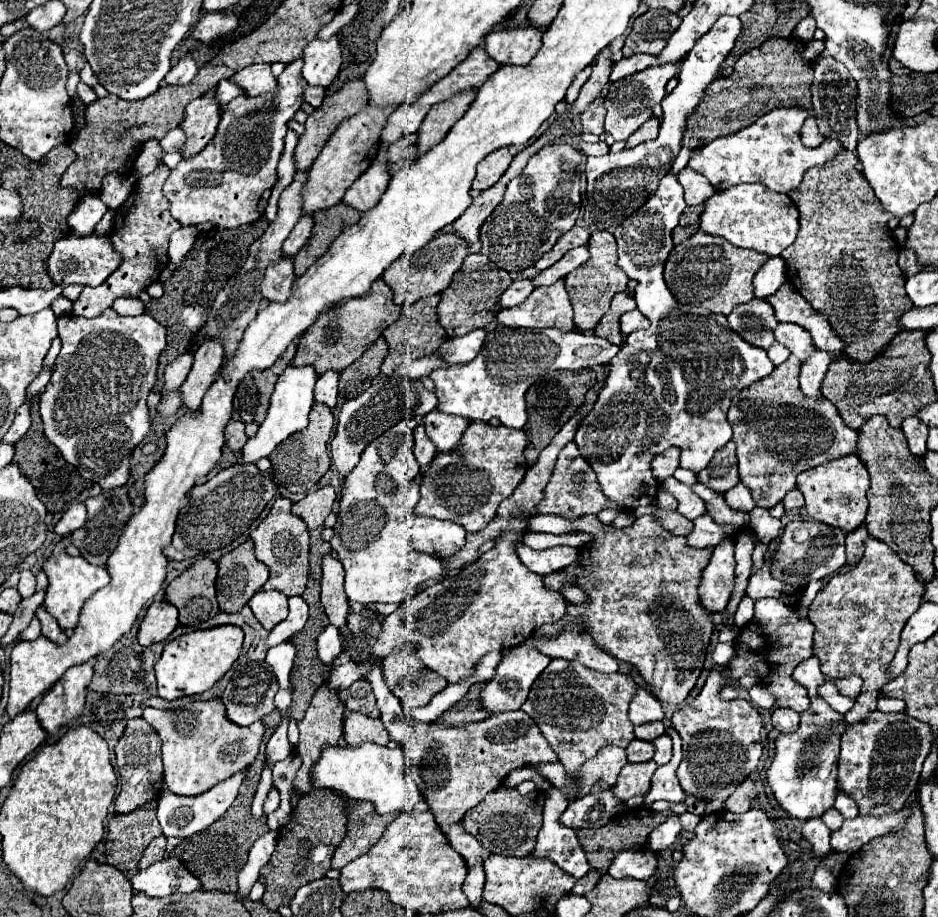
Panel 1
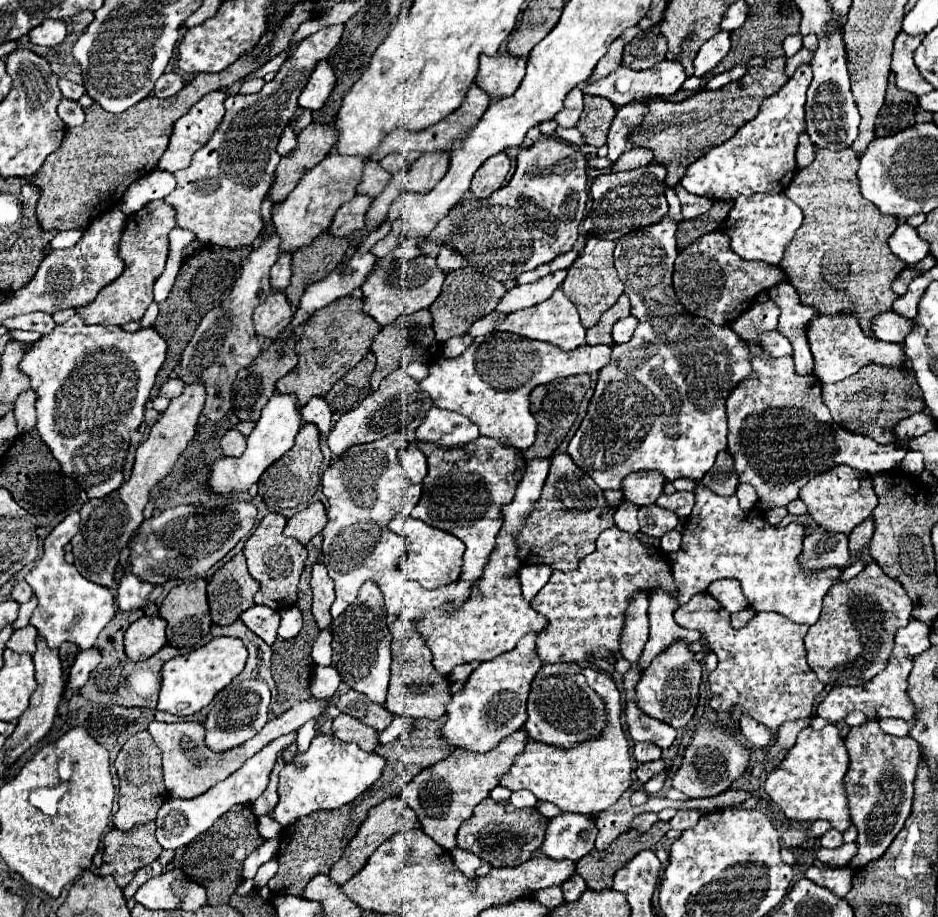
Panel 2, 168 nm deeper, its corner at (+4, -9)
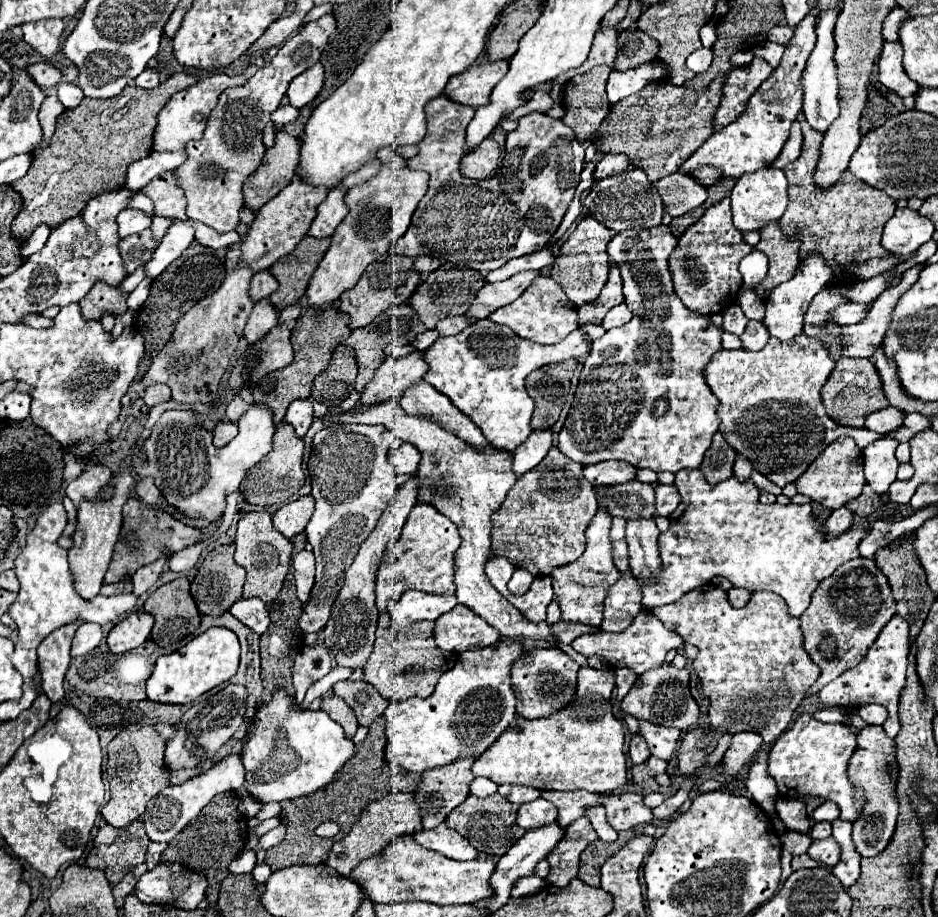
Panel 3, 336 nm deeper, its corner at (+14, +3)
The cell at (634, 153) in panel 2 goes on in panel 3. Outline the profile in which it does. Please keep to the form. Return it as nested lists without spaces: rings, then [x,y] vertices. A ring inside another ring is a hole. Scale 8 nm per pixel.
[[[606,154],[602,156],[602,160],[596,164],[596,170],[594,170],[594,180],[604,180],[608,176],[614,176],[614,174],[622,174],[624,170],[628,170],[628,162],[626,162],[626,156],[624,154]]]

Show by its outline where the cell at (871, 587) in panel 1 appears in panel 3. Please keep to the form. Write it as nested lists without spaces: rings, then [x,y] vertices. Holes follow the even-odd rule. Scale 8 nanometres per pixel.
[[[856,558],[838,566],[836,572],[818,586],[808,610],[800,620],[804,632],[804,648],[822,668],[822,674],[809,688],[807,696],[817,694],[822,686],[862,660],[880,630],[894,616],[894,606],[896,602],[888,578],[876,568],[874,560],[870,558]]]

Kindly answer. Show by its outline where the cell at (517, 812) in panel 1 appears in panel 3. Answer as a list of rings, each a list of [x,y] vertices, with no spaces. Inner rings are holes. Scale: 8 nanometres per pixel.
[[[498,792],[488,796],[488,798],[468,796],[466,802],[462,802],[462,806],[452,810],[450,818],[446,818],[446,824],[452,830],[460,832],[476,850],[484,852],[486,856],[500,858],[524,834],[524,830],[516,824],[516,812],[518,812],[518,804],[508,802]]]

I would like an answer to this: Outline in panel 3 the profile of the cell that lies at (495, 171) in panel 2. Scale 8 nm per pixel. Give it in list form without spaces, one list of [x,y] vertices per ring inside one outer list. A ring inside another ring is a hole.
[[[486,138],[482,144],[476,146],[476,150],[470,150],[468,154],[462,156],[460,172],[466,178],[474,180],[490,178],[490,174],[498,168],[498,156],[500,156],[500,146],[492,138]]]

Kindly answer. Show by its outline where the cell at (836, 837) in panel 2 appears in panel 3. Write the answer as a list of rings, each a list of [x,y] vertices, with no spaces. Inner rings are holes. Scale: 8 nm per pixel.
[[[816,822],[816,824],[812,826],[812,830],[809,832],[810,838],[814,838],[814,840],[828,838],[830,834],[832,834],[832,826],[830,826],[830,822]]]

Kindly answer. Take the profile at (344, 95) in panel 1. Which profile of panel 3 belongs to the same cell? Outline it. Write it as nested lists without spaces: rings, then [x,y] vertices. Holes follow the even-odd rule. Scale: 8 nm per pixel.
[[[282,130],[276,132],[276,144],[266,150],[258,170],[252,176],[248,176],[248,180],[242,186],[244,206],[248,210],[256,214],[268,200],[272,200],[284,186],[292,182],[292,178],[296,176],[298,150],[298,138]]]

